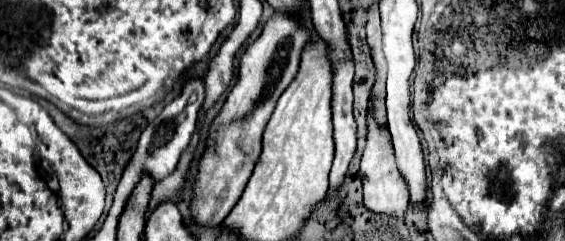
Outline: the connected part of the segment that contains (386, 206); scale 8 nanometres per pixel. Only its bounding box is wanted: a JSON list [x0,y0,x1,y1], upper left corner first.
[361,112,409,216]

